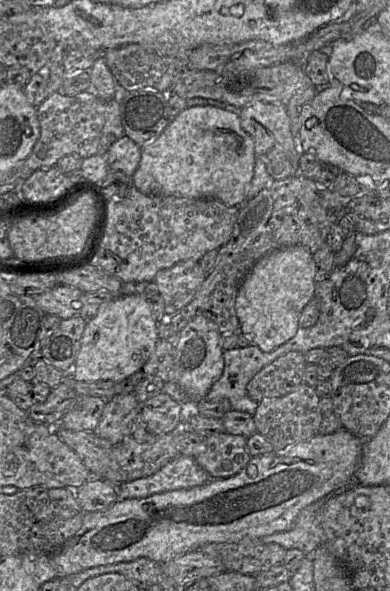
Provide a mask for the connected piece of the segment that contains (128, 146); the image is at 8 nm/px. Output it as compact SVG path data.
M123 135L110 146L105 157L110 171L121 171L131 180L141 159L141 147Z

